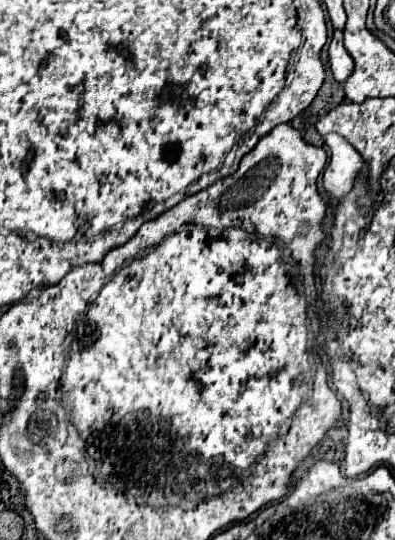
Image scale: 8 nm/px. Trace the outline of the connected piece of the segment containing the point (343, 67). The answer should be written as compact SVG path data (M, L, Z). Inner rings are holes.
M334 29L334 37L330 41L330 49L328 49L328 59L330 59L330 69L334 73L334 79L338 83L344 83L346 77L352 73L354 69L354 61L348 55L348 51L344 49L342 43L342 29Z

